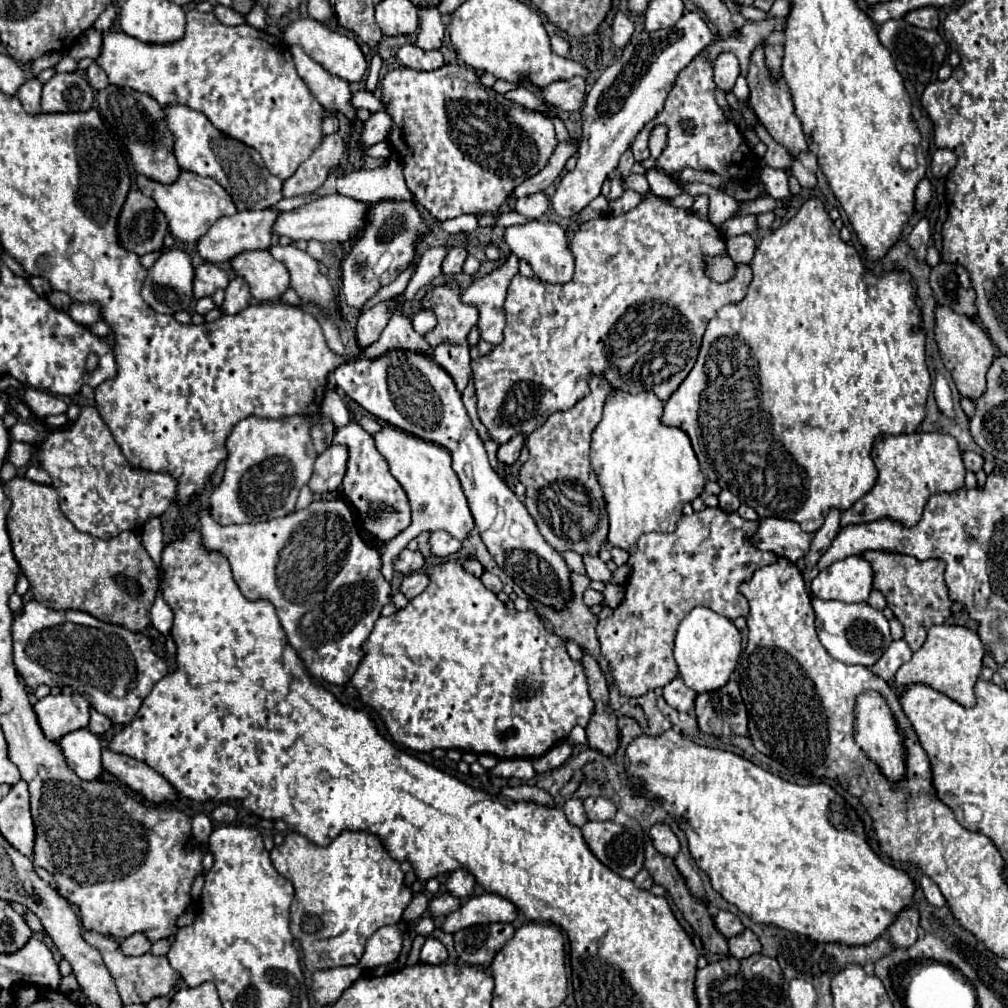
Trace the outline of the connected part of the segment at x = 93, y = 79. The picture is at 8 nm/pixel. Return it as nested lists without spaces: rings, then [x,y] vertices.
[[[92,63],[88,69],[86,69],[86,75],[88,75],[88,81],[94,89],[106,89],[110,85],[108,81],[108,75],[106,71],[98,65],[98,63]]]

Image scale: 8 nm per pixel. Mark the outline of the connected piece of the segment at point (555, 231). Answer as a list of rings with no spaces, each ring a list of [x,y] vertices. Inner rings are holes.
[[[532,219],[526,225],[514,225],[506,229],[506,243],[510,247],[510,251],[526,261],[538,279],[546,281],[546,283],[566,283],[572,279],[574,275],[574,257],[572,251],[568,249],[568,237],[566,231],[558,225],[558,223],[550,223],[550,221],[540,221],[540,219]]]

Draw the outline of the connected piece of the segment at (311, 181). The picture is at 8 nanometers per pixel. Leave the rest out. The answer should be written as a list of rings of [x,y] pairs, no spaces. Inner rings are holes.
[[[338,133],[326,135],[320,147],[296,169],[296,173],[284,181],[282,195],[298,197],[310,195],[326,181],[328,173],[336,169],[344,157],[344,139]]]

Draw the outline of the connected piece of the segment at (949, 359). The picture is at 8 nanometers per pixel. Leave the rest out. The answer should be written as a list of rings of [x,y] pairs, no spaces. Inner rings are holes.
[[[938,307],[936,309],[936,341],[940,347],[944,367],[954,377],[960,395],[972,401],[982,397],[986,391],[986,371],[990,369],[990,363],[994,361],[994,355],[996,355],[996,345],[992,343],[988,333],[970,317],[958,315],[950,307]]]

